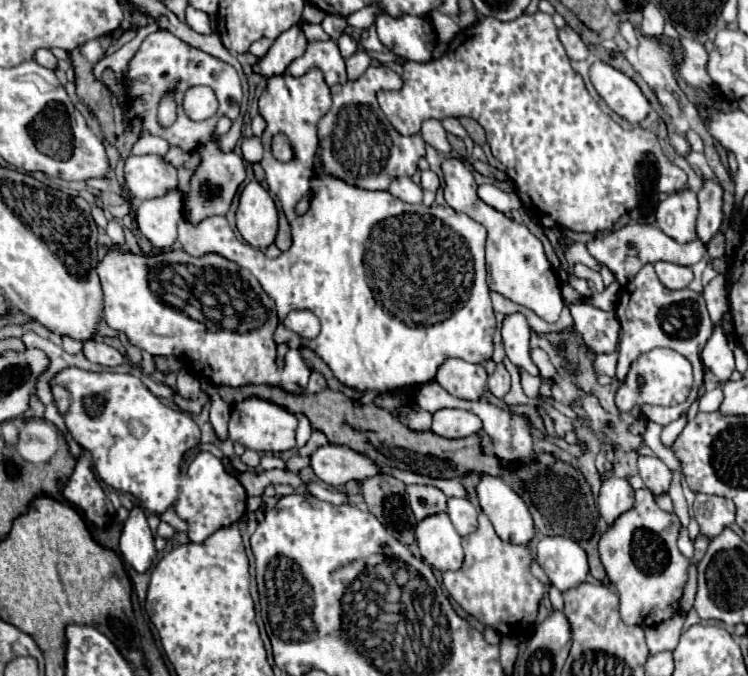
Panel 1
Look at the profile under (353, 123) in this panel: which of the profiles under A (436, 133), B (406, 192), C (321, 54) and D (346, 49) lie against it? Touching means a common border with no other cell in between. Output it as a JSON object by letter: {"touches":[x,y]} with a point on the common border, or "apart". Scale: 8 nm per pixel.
{"A":{"touches":[422,137]},"B":{"touches":[399,177]},"C":{"touches":[339,83]},"D":"apart"}

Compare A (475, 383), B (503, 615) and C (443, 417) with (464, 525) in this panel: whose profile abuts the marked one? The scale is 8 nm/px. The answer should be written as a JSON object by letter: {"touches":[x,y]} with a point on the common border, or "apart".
{"A":"apart","B":{"touches":[476,528]},"C":"apart"}

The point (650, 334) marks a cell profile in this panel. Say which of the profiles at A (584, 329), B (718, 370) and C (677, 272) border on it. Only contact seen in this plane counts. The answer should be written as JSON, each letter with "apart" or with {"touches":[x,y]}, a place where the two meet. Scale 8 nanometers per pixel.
{"A":{"touches":[617,320]},"B":{"touches":[701,353]},"C":{"touches":[663,284]}}

